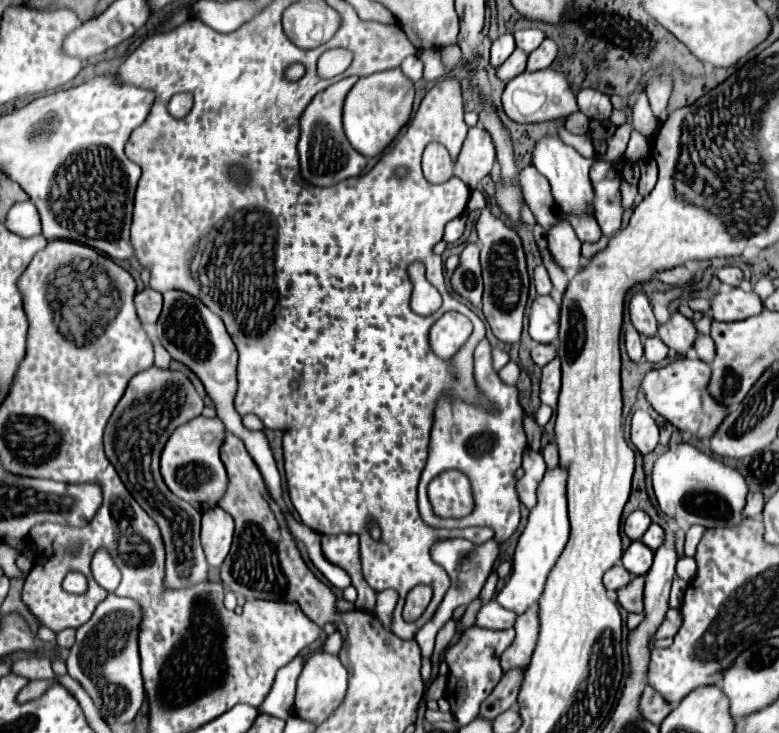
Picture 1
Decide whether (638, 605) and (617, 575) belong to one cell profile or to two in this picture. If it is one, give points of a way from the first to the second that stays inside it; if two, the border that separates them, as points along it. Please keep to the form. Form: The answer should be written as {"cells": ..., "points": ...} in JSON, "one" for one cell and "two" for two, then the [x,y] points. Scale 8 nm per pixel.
{"cells":"two","points":[[615,595],[617,591],[620,590],[620,588],[624,588],[624,586],[627,586],[632,581],[633,576]]}

